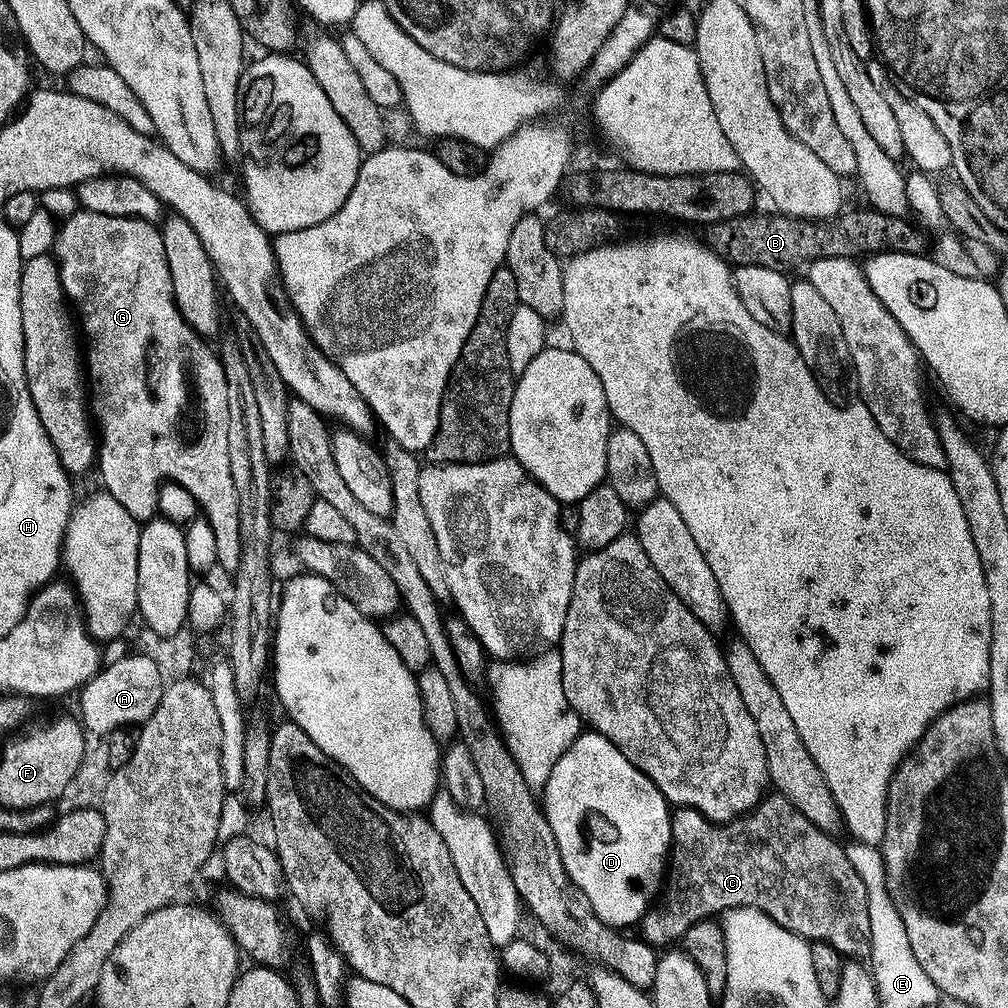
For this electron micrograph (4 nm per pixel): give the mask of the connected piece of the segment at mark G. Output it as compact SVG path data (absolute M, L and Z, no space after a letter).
M77 210L73 216L67 217L59 225L54 245L54 259L60 271L60 282L65 297L71 307L76 307L80 320L84 323L84 340L88 343L88 360L86 356L86 376L90 381L90 408L94 413L95 423L98 425L98 469L104 479L103 491L109 492L118 500L119 505L126 508L126 514L134 519L145 522L157 515L157 489L162 478L180 484L193 495L203 518L208 520L214 530L216 563L223 571L232 574L240 565L240 555L243 553L242 534L239 532L239 500L235 492L234 480L230 474L229 451L226 446L227 434L227 396L226 378L223 376L223 366L217 353L203 348L191 328L184 323L180 312L176 309L170 270L166 266L166 254L162 246L159 229L151 223L138 220L135 216L111 216Z

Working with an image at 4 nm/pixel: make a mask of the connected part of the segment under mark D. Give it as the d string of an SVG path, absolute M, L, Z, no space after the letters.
M591 730L581 731L575 742L564 751L562 758L558 758L554 770L550 770L550 778L543 786L542 795L544 795L544 800L542 796L544 816L550 822L550 830L554 832L554 842L558 842L558 854L562 858L562 866L566 868L566 874L570 876L574 886L582 890L582 894L586 894L586 902L590 902L594 914L598 914L602 922L612 925L613 928L624 930L627 929L627 924L635 925L657 899L666 876L666 861L672 847L672 812L668 799L660 793L658 786L654 786L654 782L650 782L650 778L646 778L646 774L639 772L626 759L622 750L618 750L618 746L611 744L602 734Z

